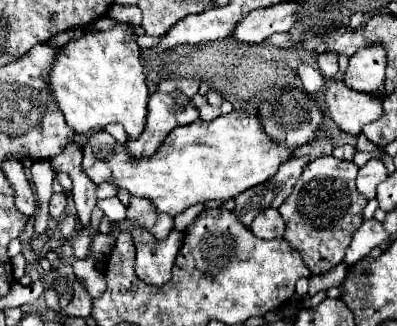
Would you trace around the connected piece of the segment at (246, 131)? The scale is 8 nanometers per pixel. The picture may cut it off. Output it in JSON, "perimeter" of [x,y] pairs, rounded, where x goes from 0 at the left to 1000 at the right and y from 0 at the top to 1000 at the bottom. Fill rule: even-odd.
{"perimeter":[[[584,340],[554,353],[529,377],[489,371],[463,390],[443,390],[423,408],[413,439],[383,482],[338,488],[322,445],[302,445],[267,402],[232,408],[207,451],[207,525],[232,549],[237,567],[262,555],[317,580],[338,604],[363,604],[388,623],[398,653],[453,660],[479,629],[529,617],[529,610],[589,610],[610,586],[675,555],[695,537],[700,512],[736,482],[776,475],[786,494],[836,469],[836,439],[821,420],[791,426],[781,445],[725,463],[710,445],[675,426],[660,402],[645,353],[620,353],[615,340]],[[403,525],[423,537],[423,555],[403,555]]]}

